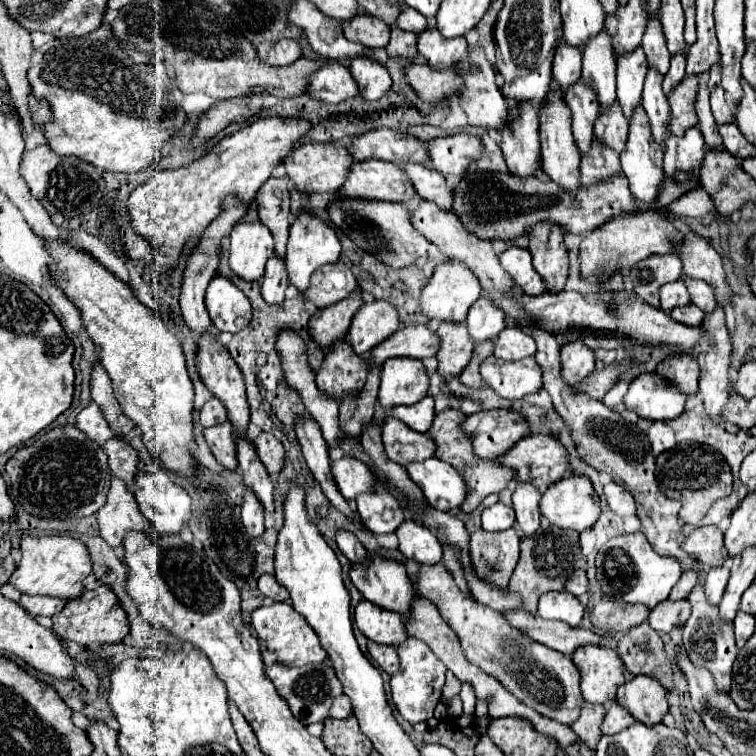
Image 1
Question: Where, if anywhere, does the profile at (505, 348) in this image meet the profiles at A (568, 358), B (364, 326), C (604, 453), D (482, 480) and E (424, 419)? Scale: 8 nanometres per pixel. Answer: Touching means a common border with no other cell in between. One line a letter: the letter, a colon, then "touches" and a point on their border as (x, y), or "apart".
A: apart
B: apart
C: touches (531, 336)
D: apart
E: apart

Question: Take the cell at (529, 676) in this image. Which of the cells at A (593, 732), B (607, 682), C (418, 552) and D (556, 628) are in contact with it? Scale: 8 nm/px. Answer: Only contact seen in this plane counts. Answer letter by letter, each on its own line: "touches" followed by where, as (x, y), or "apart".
A: touches (579, 715)
B: touches (580, 678)
C: touches (430, 564)
D: touches (533, 638)

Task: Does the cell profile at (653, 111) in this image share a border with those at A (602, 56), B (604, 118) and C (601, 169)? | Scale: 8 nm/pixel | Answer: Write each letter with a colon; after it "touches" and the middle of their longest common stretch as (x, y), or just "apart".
A: apart
B: apart
C: apart

